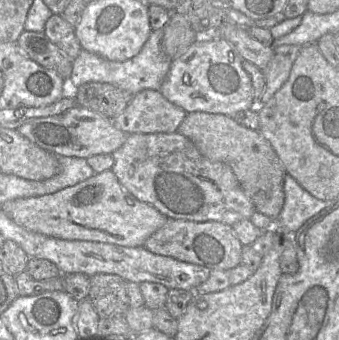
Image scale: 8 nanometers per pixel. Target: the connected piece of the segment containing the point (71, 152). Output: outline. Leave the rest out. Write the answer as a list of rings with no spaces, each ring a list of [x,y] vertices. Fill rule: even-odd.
[[[79,105],[59,115],[29,119],[17,129],[17,132],[56,157],[84,159],[100,154],[112,155],[131,135],[118,130],[110,118]]]

